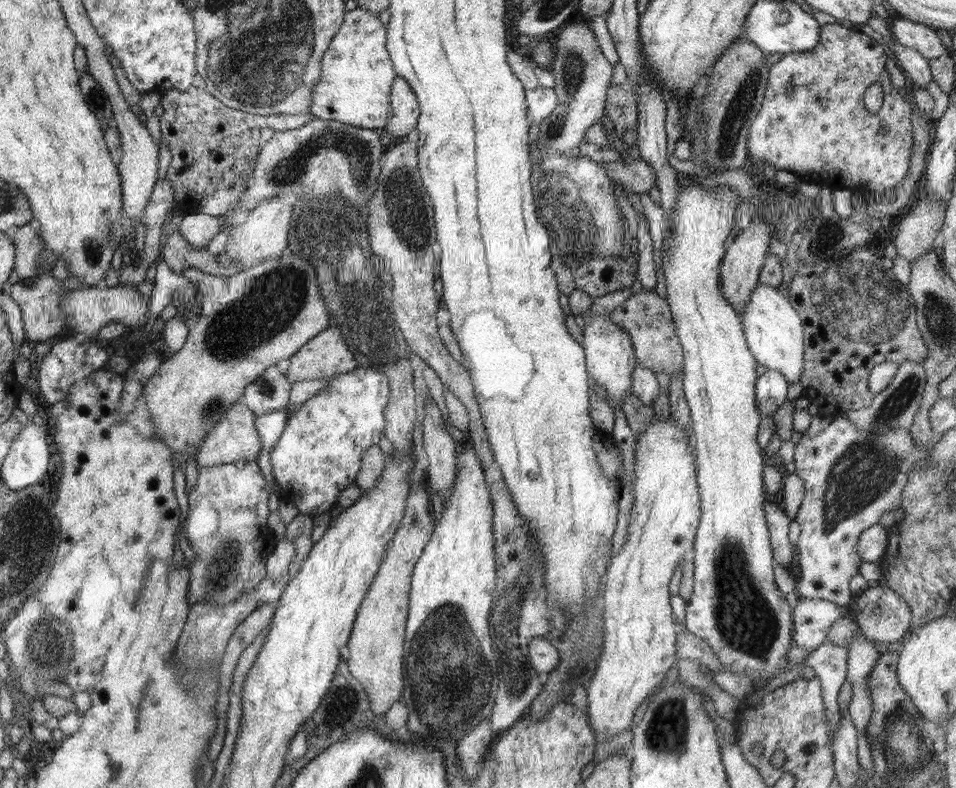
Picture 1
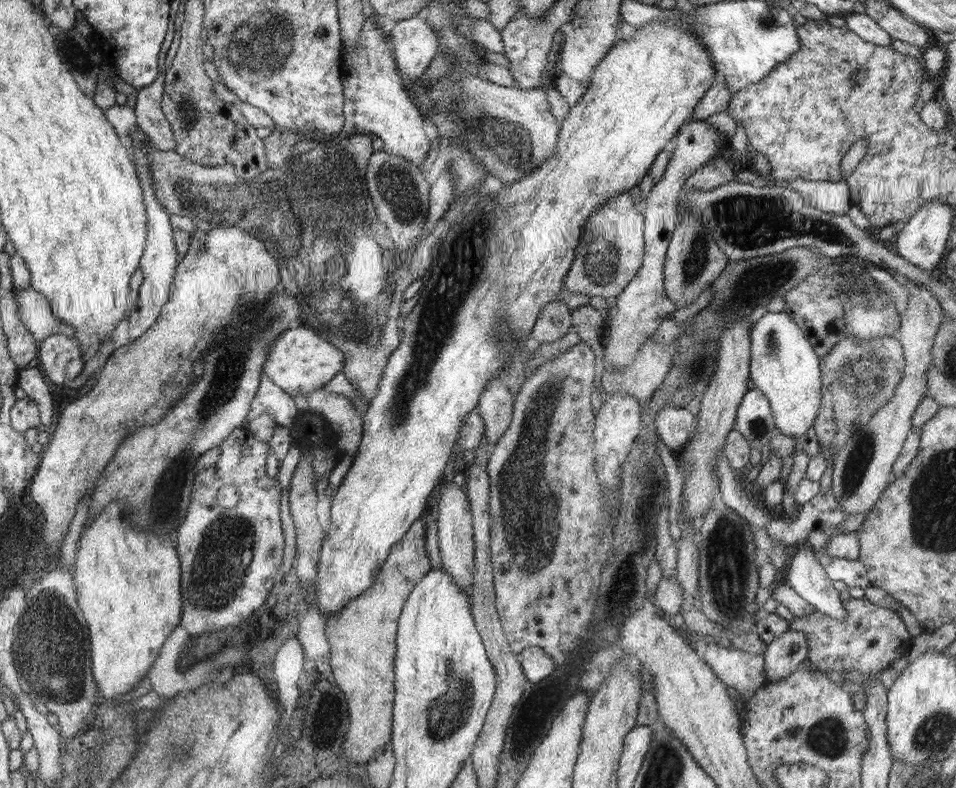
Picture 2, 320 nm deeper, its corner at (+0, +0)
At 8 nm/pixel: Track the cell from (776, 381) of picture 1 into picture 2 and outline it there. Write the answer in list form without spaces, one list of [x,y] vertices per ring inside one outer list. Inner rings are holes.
[[[757,388],[743,396],[737,410],[734,430],[741,432],[751,448],[765,450],[777,428],[769,400]]]

